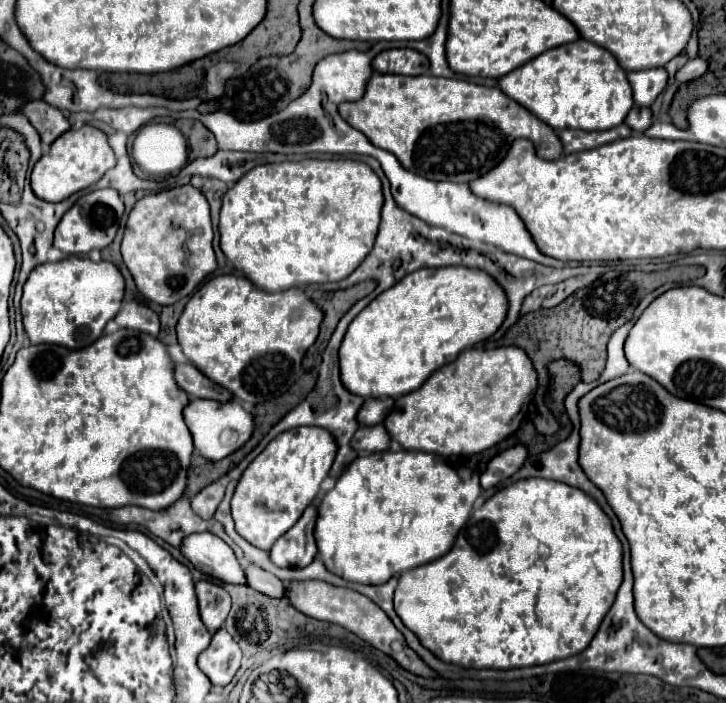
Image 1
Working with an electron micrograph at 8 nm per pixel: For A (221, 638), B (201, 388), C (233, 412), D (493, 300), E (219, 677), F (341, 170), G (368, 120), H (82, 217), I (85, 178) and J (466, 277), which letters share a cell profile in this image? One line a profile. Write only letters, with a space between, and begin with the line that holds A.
A E
B
C
D J
F
G
H
I

